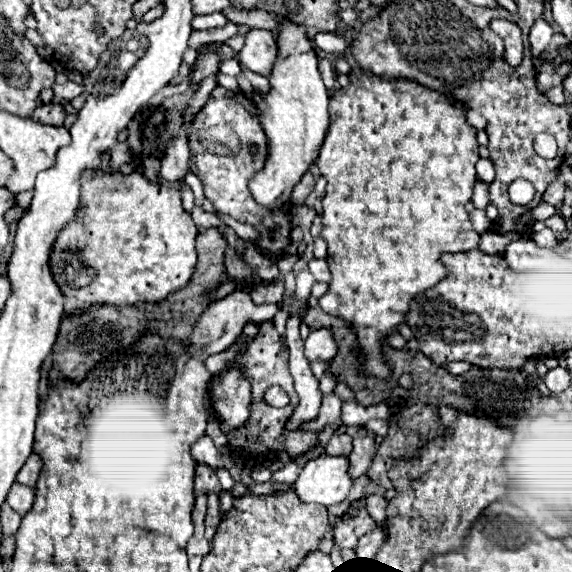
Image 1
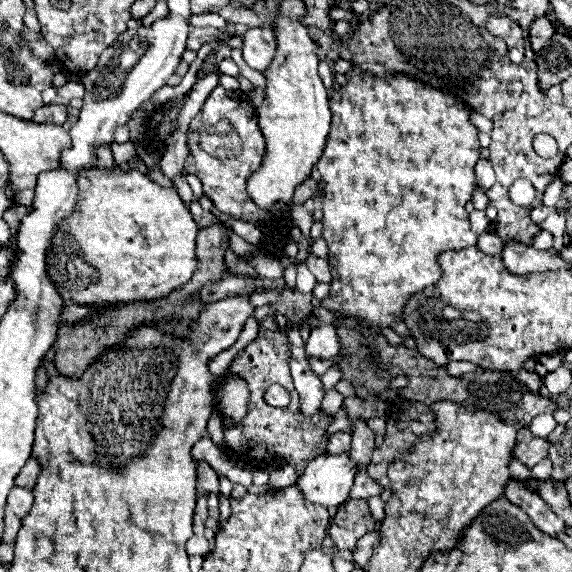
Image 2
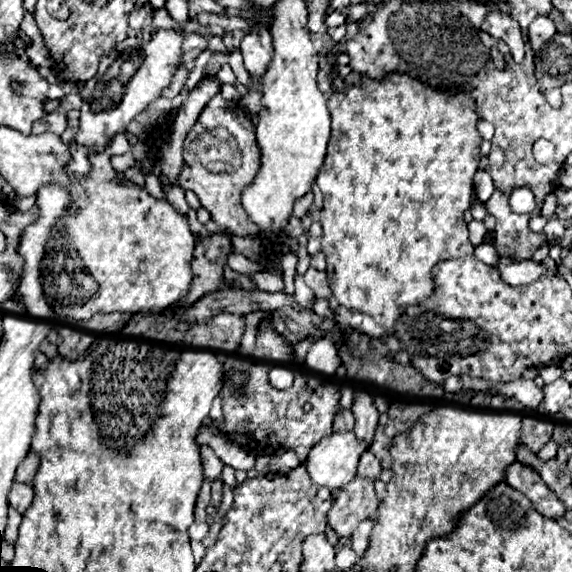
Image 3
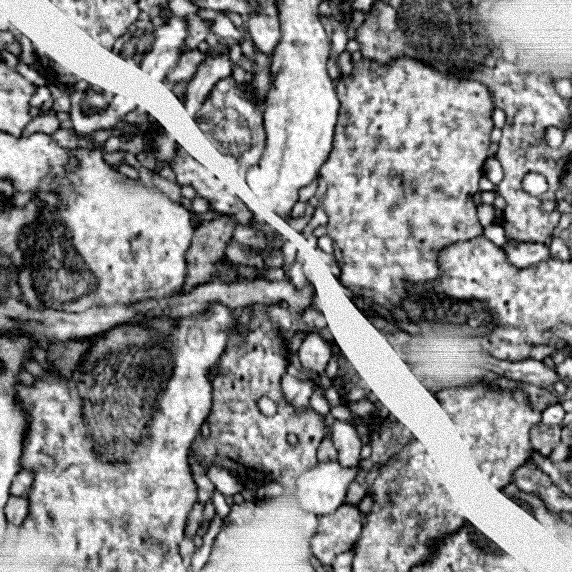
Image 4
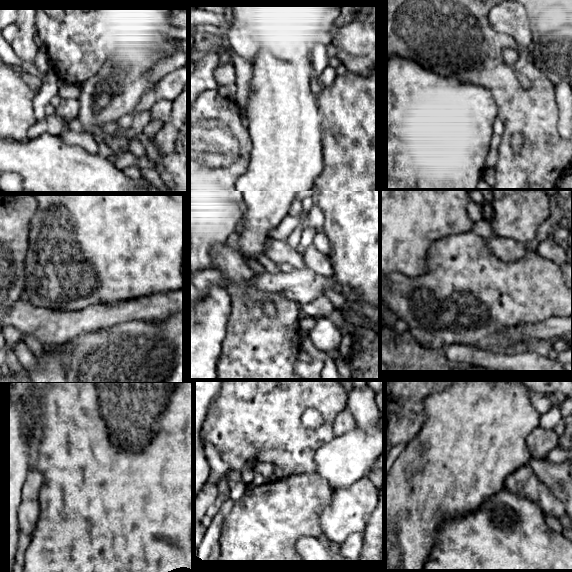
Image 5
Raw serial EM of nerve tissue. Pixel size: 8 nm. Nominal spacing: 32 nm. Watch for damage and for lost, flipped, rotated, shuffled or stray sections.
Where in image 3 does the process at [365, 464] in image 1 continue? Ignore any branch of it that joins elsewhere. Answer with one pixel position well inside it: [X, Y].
[367, 415]

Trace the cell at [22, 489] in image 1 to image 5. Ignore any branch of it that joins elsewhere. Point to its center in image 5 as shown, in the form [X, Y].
[29, 511]

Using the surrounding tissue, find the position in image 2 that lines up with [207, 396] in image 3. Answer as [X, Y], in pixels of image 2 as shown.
[205, 409]

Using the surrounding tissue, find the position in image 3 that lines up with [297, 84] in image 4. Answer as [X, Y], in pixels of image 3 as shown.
[288, 100]

